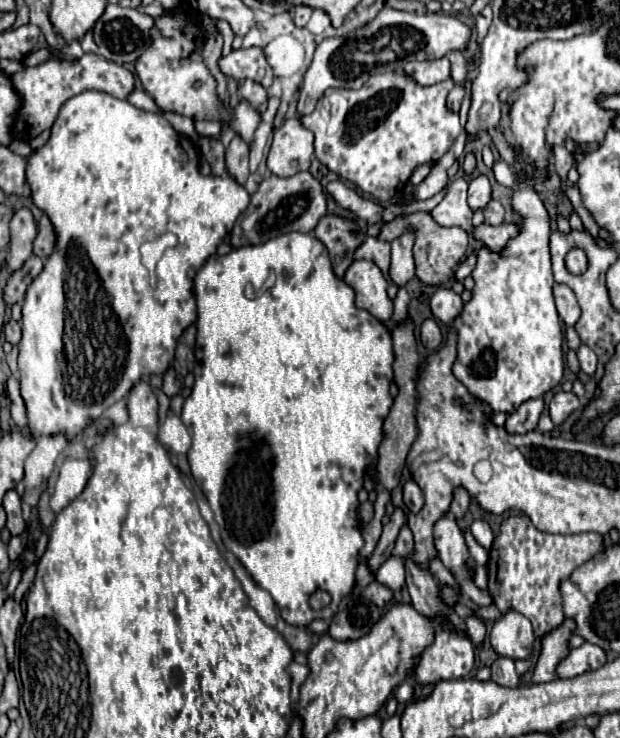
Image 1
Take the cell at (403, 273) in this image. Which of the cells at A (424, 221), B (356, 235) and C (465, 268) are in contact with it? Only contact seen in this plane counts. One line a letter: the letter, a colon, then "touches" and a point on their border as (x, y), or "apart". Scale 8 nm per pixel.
A: touches (412, 248)
B: apart
C: apart

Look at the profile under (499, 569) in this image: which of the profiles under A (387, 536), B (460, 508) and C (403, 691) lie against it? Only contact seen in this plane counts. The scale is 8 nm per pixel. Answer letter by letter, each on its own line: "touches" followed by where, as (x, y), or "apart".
A: apart
B: apart
C: apart

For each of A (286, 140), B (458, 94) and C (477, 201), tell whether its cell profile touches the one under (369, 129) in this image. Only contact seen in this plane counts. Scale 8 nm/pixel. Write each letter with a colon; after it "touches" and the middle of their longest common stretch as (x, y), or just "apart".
A: touches (310, 131)
B: touches (446, 101)
C: apart

